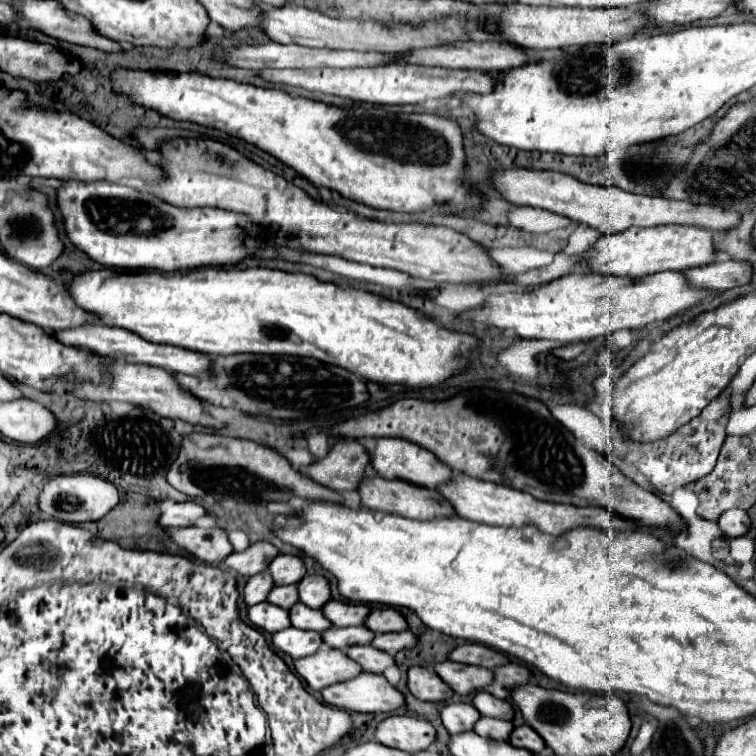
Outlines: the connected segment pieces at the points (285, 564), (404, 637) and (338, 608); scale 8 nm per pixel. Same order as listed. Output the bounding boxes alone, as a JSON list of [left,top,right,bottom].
[[269,554,305,586],[371,630,417,652],[321,600,371,626]]

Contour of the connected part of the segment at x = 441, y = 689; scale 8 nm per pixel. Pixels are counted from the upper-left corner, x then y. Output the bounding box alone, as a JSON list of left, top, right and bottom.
[407,666,453,702]

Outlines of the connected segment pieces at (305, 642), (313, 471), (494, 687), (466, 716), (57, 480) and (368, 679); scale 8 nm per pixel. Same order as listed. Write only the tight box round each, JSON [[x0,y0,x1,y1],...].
[[273,626,321,658],[299,440,367,492],[485,662,531,698],[441,702,479,734],[37,474,119,524],[321,672,403,714]]

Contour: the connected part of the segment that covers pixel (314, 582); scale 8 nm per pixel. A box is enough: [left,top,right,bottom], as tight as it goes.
[297,576,331,608]

